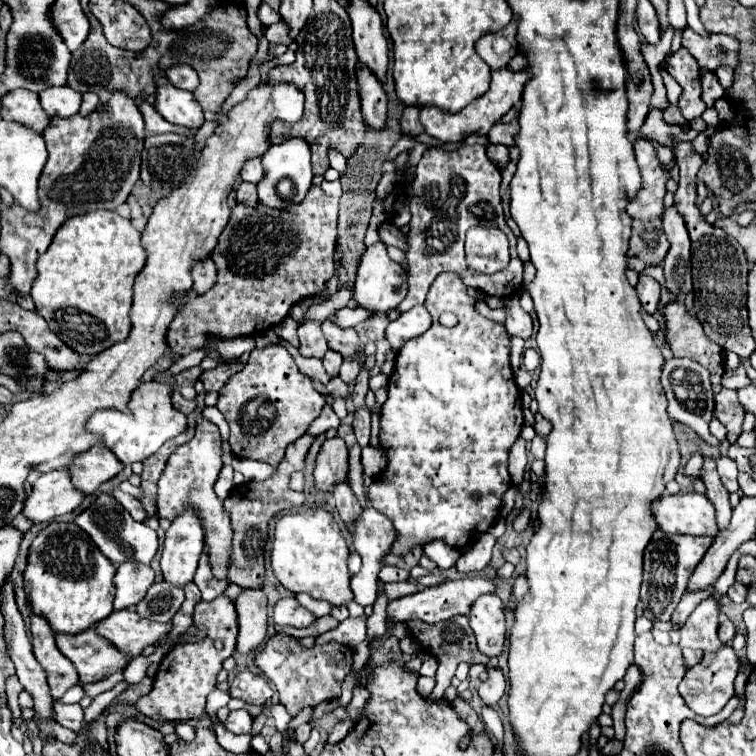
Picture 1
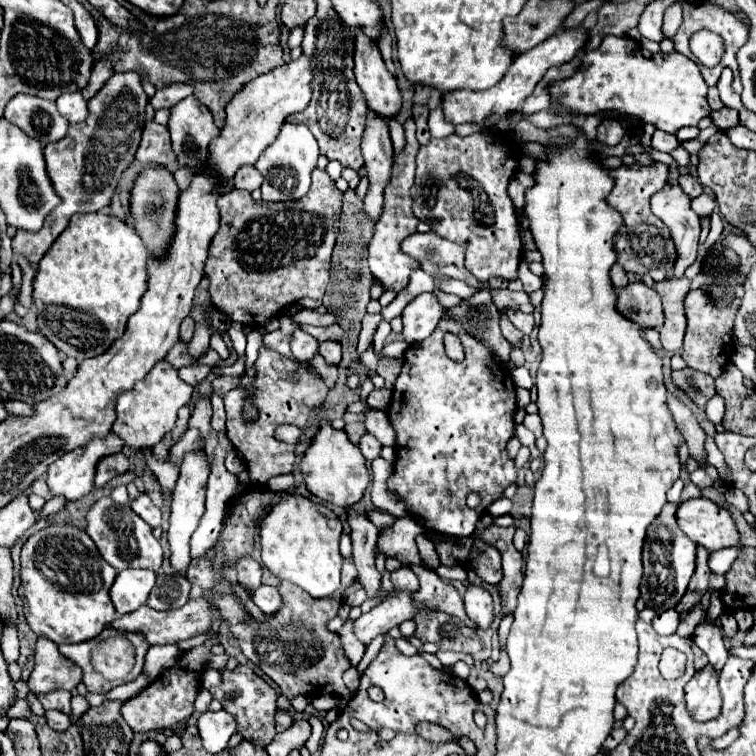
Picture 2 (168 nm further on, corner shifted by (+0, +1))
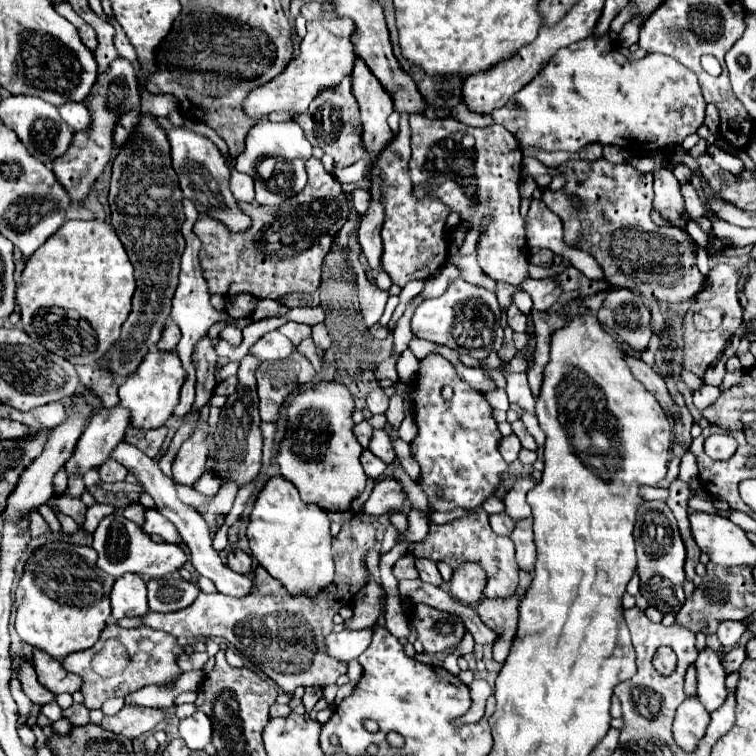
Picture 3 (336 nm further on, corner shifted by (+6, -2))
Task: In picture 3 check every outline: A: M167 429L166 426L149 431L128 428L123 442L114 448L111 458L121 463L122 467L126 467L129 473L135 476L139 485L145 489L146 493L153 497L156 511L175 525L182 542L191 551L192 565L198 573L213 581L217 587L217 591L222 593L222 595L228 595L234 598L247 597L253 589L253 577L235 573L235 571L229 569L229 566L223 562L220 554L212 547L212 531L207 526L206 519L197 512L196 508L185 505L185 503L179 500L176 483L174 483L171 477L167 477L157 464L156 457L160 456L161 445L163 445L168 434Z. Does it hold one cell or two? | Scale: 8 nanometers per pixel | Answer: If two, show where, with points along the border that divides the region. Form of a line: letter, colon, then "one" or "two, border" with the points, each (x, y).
A: two, border (124, 440), (127, 440), (155, 459)

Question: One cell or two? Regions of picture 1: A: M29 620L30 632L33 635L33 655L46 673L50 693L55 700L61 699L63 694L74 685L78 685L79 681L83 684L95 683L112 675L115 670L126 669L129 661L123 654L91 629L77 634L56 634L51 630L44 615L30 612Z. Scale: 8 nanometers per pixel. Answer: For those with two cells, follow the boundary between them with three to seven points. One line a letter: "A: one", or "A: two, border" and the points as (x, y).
A: two, border (55, 633), (54, 640), (58, 650), (74, 666), (79, 680)

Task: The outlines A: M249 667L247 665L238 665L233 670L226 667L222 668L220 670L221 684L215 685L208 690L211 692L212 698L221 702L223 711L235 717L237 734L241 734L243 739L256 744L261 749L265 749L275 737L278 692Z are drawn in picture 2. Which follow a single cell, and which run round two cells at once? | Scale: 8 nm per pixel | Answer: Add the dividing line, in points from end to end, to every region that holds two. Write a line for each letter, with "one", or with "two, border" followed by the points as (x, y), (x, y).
A: one

